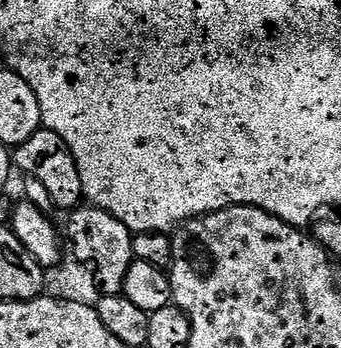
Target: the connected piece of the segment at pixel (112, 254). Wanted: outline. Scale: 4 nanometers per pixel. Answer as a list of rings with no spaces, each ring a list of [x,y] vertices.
[[[91,204],[77,206],[67,215],[67,218],[66,242],[70,247],[71,257],[81,262],[87,272],[90,272],[93,284],[96,285],[101,295],[123,294],[126,272],[134,261],[132,231],[128,230],[126,224],[122,224],[122,220],[118,220],[108,210]]]

